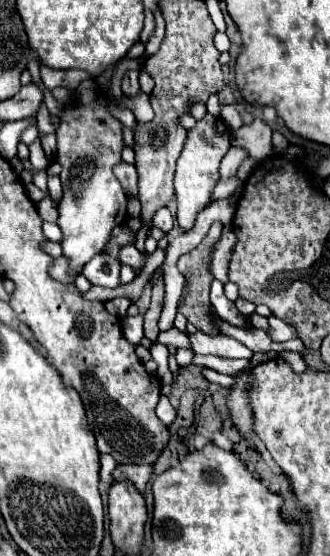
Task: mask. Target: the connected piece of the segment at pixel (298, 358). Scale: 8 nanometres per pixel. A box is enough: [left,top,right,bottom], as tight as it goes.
[279,351,307,374]

